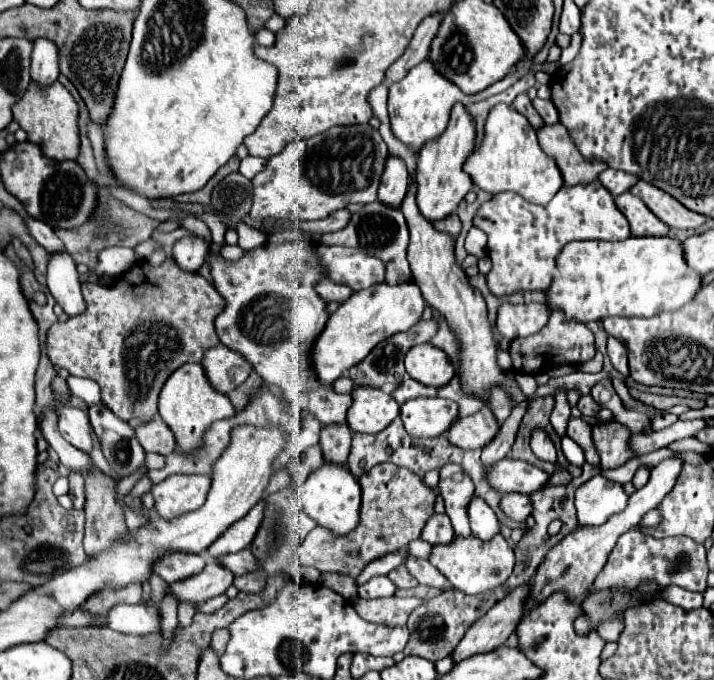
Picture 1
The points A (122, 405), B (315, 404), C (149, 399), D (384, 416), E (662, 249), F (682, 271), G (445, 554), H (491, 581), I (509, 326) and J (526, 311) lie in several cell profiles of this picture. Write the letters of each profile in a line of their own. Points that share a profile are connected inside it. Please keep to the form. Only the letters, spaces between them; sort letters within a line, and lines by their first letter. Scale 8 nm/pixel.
A C
B
D
E F
G H
I J

